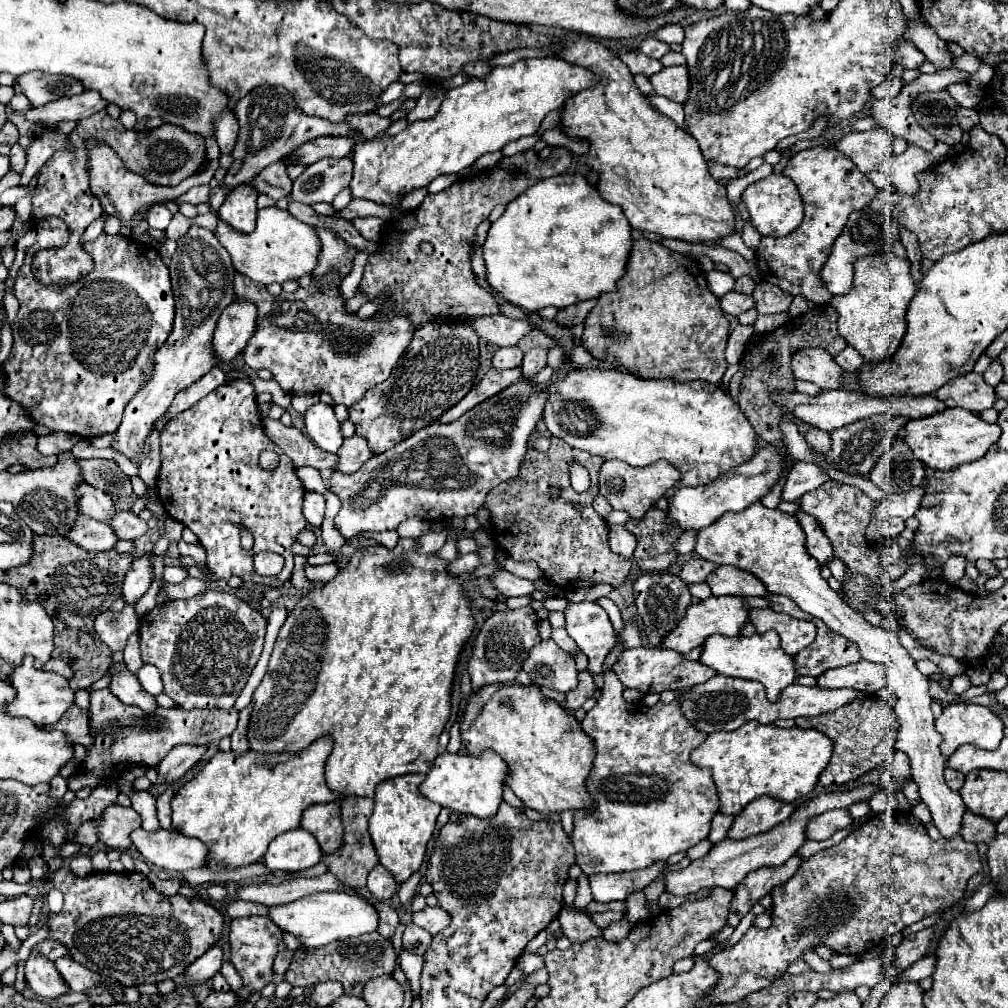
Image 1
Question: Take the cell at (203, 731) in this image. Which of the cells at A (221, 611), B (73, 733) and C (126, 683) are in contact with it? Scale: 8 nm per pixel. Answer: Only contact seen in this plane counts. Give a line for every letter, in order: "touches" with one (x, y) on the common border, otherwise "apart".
A: touches (203, 708)
B: touches (91, 730)
C: touches (131, 704)

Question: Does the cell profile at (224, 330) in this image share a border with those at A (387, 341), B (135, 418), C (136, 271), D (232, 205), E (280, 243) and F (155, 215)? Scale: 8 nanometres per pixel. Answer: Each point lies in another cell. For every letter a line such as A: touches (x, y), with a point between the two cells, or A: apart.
A: touches (256, 319)
B: touches (215, 330)
C: apart
D: apart
E: apart
F: apart

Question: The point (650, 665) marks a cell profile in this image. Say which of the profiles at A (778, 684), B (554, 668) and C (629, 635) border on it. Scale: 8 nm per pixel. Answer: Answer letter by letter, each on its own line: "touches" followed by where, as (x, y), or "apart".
A: touches (708, 666)
B: apart
C: touches (634, 647)

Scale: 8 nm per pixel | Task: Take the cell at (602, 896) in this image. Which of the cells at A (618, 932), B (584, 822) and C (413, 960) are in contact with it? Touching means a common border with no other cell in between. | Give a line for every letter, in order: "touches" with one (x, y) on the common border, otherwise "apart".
A: apart
B: touches (628, 870)
C: apart

